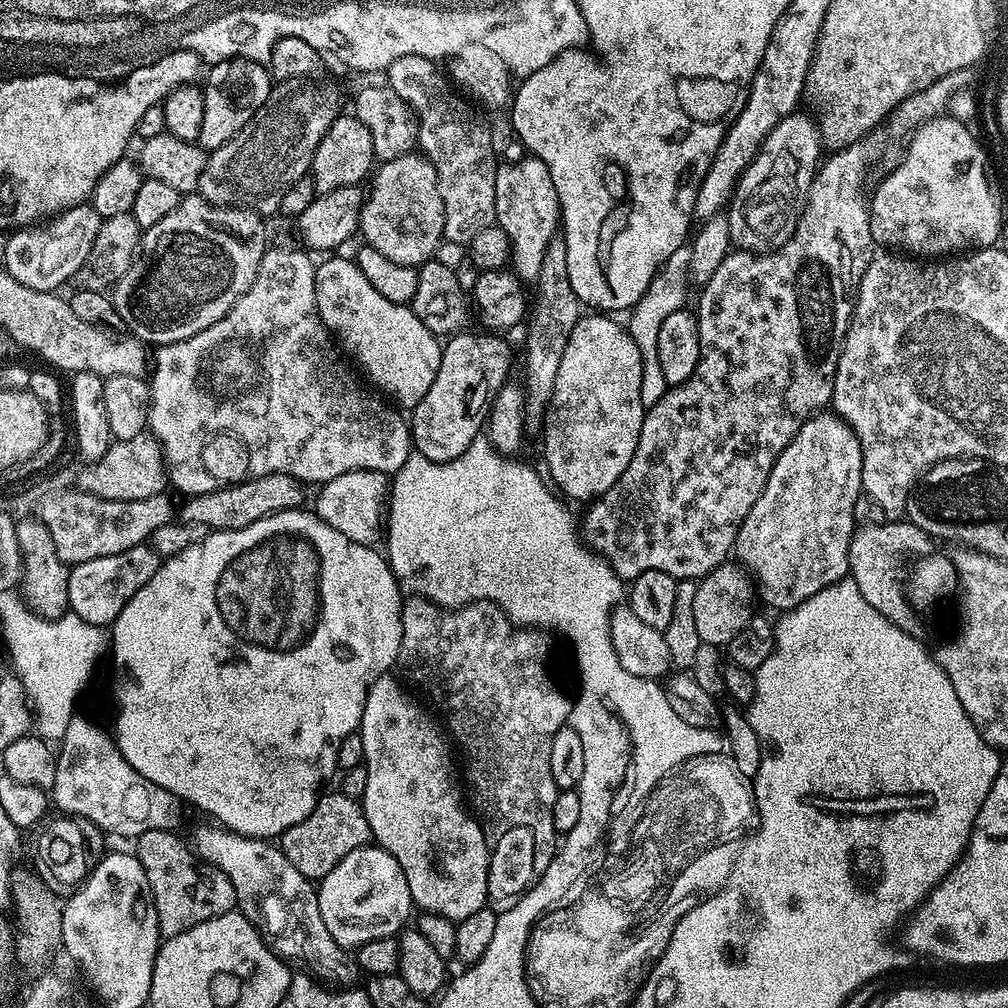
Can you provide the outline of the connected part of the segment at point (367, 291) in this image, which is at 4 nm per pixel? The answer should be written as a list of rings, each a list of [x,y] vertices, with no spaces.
[[[329,255],[329,260],[316,264],[316,313],[328,327],[329,333],[337,340],[343,351],[352,354],[366,368],[369,378],[377,385],[379,391],[384,390],[389,397],[398,398],[406,408],[416,406],[434,382],[434,377],[441,365],[443,345],[439,337],[430,331],[424,323],[413,314],[408,304],[390,302],[390,298],[382,298],[366,274],[356,265],[355,259],[344,256]]]

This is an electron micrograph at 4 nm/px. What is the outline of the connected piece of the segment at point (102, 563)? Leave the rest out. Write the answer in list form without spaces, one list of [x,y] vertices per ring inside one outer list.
[[[147,543],[134,546],[122,554],[110,554],[106,558],[94,558],[90,562],[71,565],[68,577],[68,607],[71,612],[78,614],[91,624],[110,626],[122,614],[126,602],[154,578],[154,574],[160,569],[162,556],[154,549],[148,548]]]

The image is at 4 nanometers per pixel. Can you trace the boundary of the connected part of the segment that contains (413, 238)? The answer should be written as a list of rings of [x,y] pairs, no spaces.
[[[423,154],[385,160],[371,173],[360,210],[358,232],[364,235],[363,243],[367,247],[378,250],[378,254],[386,254],[390,262],[419,266],[437,255],[436,247],[444,240],[444,203],[434,166]]]

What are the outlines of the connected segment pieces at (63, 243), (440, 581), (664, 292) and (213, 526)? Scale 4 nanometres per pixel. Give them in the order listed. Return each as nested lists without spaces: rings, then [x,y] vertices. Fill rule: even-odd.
[[[91,203],[75,204],[73,208],[67,208],[63,214],[49,219],[43,225],[44,229],[40,229],[40,226],[17,227],[11,233],[13,236],[4,244],[3,268],[20,284],[39,292],[56,292],[56,280],[64,276],[64,252],[72,256],[72,252],[80,252],[80,248],[90,248],[88,236],[93,239],[95,236],[88,232],[92,224],[84,224],[84,220],[88,220],[88,216],[92,216],[94,211]]]
[[[477,438],[470,442],[461,456],[441,464],[419,454],[409,454],[400,471],[391,477],[386,505],[386,559],[405,593],[422,596],[441,608],[460,608],[475,600],[491,600],[517,626],[535,626],[544,630],[547,624],[557,624],[572,639],[572,648],[576,651],[580,693],[574,696],[570,724],[582,738],[582,750],[586,757],[586,774],[582,774],[578,789],[582,818],[578,818],[574,830],[563,837],[546,870],[536,877],[520,901],[498,915],[490,946],[514,952],[514,970],[510,978],[512,986],[514,978],[520,978],[520,948],[524,948],[524,940],[520,944],[516,942],[518,934],[524,938],[526,925],[532,924],[536,912],[548,908],[548,904],[560,902],[561,894],[575,882],[576,875],[584,872],[584,840],[588,840],[584,832],[592,832],[592,840],[597,840],[600,833],[596,820],[588,820],[588,812],[592,812],[592,816],[604,816],[604,800],[608,800],[608,792],[600,792],[600,796],[596,796],[592,788],[596,788],[596,780],[608,780],[608,776],[604,776],[608,740],[624,740],[624,748],[628,748],[628,752],[624,752],[624,756],[616,752],[612,760],[616,760],[616,768],[624,768],[624,776],[628,776],[628,780],[644,780],[644,788],[648,788],[648,776],[656,780],[661,763],[670,766],[679,756],[712,752],[712,748],[704,748],[702,742],[686,740],[682,736],[684,720],[674,714],[663,687],[656,680],[638,678],[638,674],[630,674],[630,670],[618,662],[618,654],[614,652],[610,638],[610,616],[613,608],[625,599],[625,581],[599,552],[585,543],[578,531],[577,517],[575,520],[566,506],[568,504],[548,484],[549,489],[544,485],[545,477],[540,477],[530,465],[519,464],[518,461],[496,451],[487,438]]]
[[[687,251],[671,252],[664,263],[660,265],[655,278],[652,279],[646,290],[646,294],[627,313],[627,330],[641,352],[641,366],[644,367],[641,386],[644,390],[661,387],[664,384],[662,366],[658,366],[658,330],[662,330],[662,322],[666,322],[666,314],[674,314],[679,308],[685,307],[684,295],[687,294],[689,288],[686,281],[687,272]]]
[[[275,472],[253,480],[244,480],[241,484],[221,486],[206,494],[187,497],[181,508],[179,505],[178,516],[188,524],[205,524],[205,529],[208,530],[234,530],[250,526],[250,522],[258,522],[258,518],[301,507],[305,503],[304,491],[306,488],[301,481],[295,480],[290,474]]]

